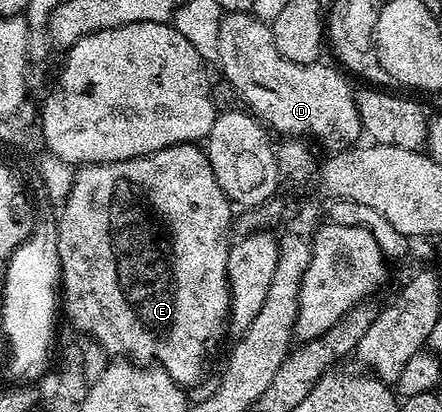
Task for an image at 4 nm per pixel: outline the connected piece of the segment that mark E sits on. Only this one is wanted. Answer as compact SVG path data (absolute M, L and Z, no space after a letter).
M197 143L192 144L177 144L171 148L165 148L159 152L153 152L147 156L137 156L131 160L117 160L111 164L88 164L79 167L74 174L74 185L68 194L66 203L61 205L60 211L57 213L58 217L58 256L62 260L62 275L60 277L60 304L64 309L66 307L66 316L70 319L70 324L75 333L83 334L87 332L94 340L99 340L102 343L102 348L106 352L111 352L111 357L114 358L129 358L134 362L157 362L160 367L167 372L173 380L183 386L194 384L202 376L202 359L206 356L206 347L213 342L218 336L218 327L224 324L228 316L228 285L226 283L226 263L230 254L231 241L226 240L226 235L229 234L230 228L232 232L232 216L230 220L230 209L232 203L229 197L226 196L224 190L217 184L216 176L213 173L212 166L209 164L209 158L206 156L205 151Z

